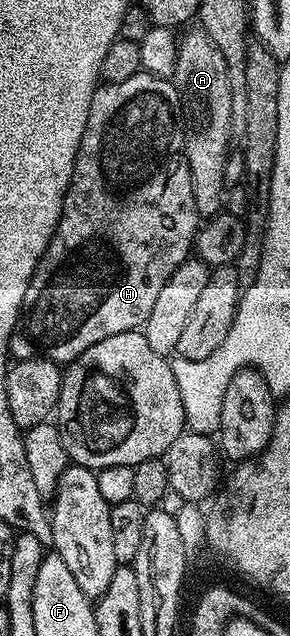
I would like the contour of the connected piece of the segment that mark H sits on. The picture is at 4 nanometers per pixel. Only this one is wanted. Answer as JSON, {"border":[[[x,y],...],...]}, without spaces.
{"border":[[[143,71],[130,75],[130,79],[122,79],[122,83],[104,83],[96,88],[90,103],[90,115],[86,119],[86,131],[82,131],[80,146],[76,152],[76,162],[68,190],[64,196],[62,215],[58,219],[58,227],[30,279],[30,287],[26,287],[24,307],[22,310],[22,329],[32,336],[39,352],[50,361],[71,363],[82,351],[94,347],[94,343],[102,343],[102,339],[110,339],[110,335],[118,335],[122,331],[140,329],[150,315],[150,309],[157,302],[158,291],[166,286],[170,275],[180,264],[190,257],[196,240],[196,230],[200,228],[202,218],[195,209],[194,195],[191,193],[191,179],[188,165],[184,160],[184,131],[180,115],[180,100],[175,84],[169,78],[150,75]]]}

